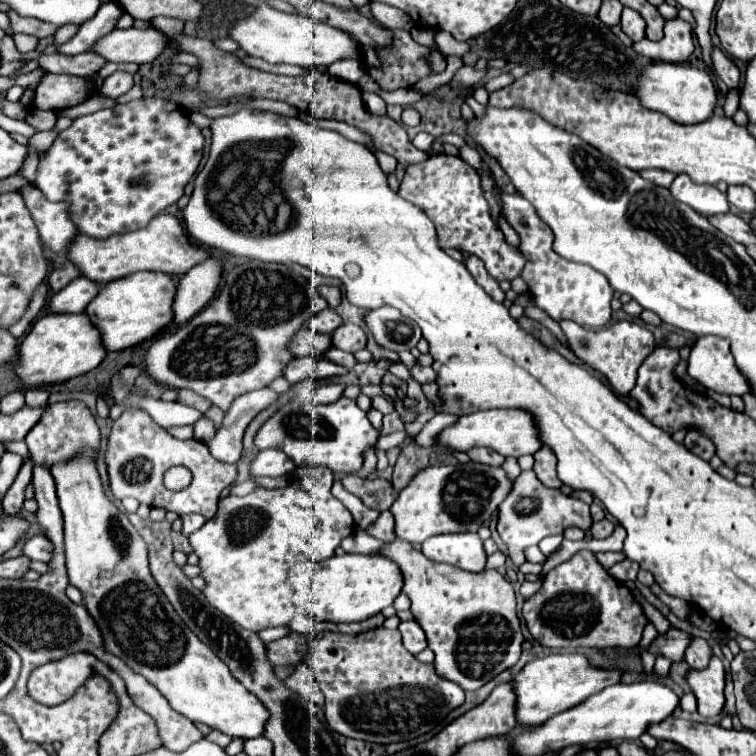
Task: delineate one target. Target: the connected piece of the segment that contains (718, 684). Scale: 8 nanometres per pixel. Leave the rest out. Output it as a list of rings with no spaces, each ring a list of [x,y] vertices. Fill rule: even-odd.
[[[712,657],[710,665],[702,671],[690,671],[688,683],[698,699],[698,713],[702,717],[716,717],[724,709],[724,665]]]

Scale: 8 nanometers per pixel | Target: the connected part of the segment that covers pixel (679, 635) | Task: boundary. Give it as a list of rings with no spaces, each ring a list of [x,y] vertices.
[[[670,629],[666,635],[658,635],[650,647],[650,651],[654,655],[662,653],[664,657],[668,657],[670,661],[680,661],[684,657],[684,651],[688,649],[690,641],[694,637],[690,633],[684,633],[684,631],[678,631],[678,629]]]

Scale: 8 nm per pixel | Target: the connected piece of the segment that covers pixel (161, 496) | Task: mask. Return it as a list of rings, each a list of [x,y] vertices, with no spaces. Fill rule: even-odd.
[[[130,409],[114,421],[106,449],[106,465],[110,469],[110,487],[114,495],[134,497],[148,507],[176,511],[180,517],[186,513],[202,513],[206,519],[214,517],[220,493],[236,481],[238,473],[236,465],[216,461],[204,443],[196,439],[174,439],[142,409]],[[174,465],[184,465],[192,471],[192,483],[182,491],[170,491],[162,483],[164,473]]]

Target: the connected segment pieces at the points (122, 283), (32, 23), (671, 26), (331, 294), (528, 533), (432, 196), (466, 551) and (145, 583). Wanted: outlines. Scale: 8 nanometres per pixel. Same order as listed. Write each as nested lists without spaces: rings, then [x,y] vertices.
[[[134,273],[124,279],[110,281],[102,285],[98,297],[86,307],[88,317],[102,333],[102,343],[110,351],[120,351],[134,347],[146,339],[152,339],[160,331],[164,331],[174,319],[172,303],[174,289],[178,285],[178,277],[170,277],[168,273]]]
[[[8,11],[8,17],[10,17],[12,35],[26,33],[26,35],[34,35],[34,37],[42,39],[42,37],[54,35],[54,31],[56,31],[56,27],[50,25],[50,23],[44,23],[44,21],[38,21],[38,19],[30,19],[30,17],[20,17],[14,11]]]
[[[680,17],[668,19],[664,25],[664,39],[662,41],[642,39],[640,43],[634,43],[632,49],[638,55],[644,55],[644,57],[654,59],[654,61],[684,63],[694,51],[692,25],[682,21]]]
[[[318,287],[318,293],[328,301],[328,307],[336,309],[342,303],[342,293],[338,287]]]
[[[522,471],[516,477],[510,495],[498,507],[496,529],[498,529],[498,535],[502,537],[502,541],[506,543],[508,557],[518,567],[526,561],[526,557],[524,557],[526,547],[538,545],[544,537],[562,535],[566,527],[578,527],[578,529],[586,531],[586,529],[590,529],[590,525],[592,525],[592,515],[590,515],[590,507],[586,503],[582,503],[580,499],[574,499],[574,497],[568,497],[562,491],[544,487],[538,481],[534,471]]]
[[[432,155],[422,163],[408,165],[398,195],[426,211],[430,221],[436,225],[438,243],[442,249],[460,247],[466,253],[480,257],[486,263],[486,271],[496,281],[512,281],[524,269],[526,259],[516,247],[504,241],[502,231],[494,225],[488,213],[488,203],[482,195],[478,173],[460,157]]]
[[[476,533],[430,537],[422,543],[422,553],[432,561],[448,563],[472,573],[478,573],[486,567],[486,553]]]
[[[84,449],[76,457],[64,463],[56,463],[52,467],[52,475],[56,479],[56,493],[64,519],[64,551],[68,579],[84,593],[86,609],[98,623],[106,649],[126,661],[126,665],[132,667],[136,673],[144,675],[152,685],[156,685],[156,689],[168,699],[170,707],[188,717],[192,723],[204,723],[216,731],[226,733],[228,737],[260,737],[264,733],[270,711],[258,701],[258,697],[246,691],[244,685],[232,677],[220,657],[186,627],[186,623],[174,611],[166,595],[160,591],[148,569],[148,547],[144,539],[136,533],[126,515],[120,513],[102,491],[96,471],[96,451]]]

